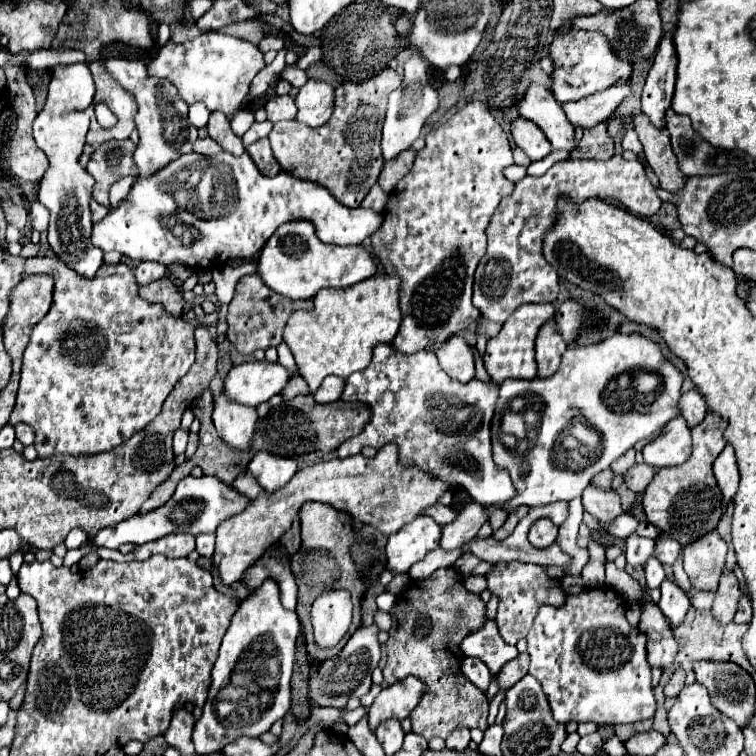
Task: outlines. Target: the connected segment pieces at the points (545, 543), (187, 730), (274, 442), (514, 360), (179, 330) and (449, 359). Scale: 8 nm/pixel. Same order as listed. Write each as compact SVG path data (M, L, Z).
M538 519L528 533L528 541L536 547L536 549L544 549L550 547L556 541L558 535L558 527L550 521L550 519Z
M178 709L170 721L168 731L164 733L164 739L170 747L180 751L180 755L192 755L192 729L194 729L194 717L186 709Z
M298 395L290 401L284 401L278 407L272 407L270 413L258 421L252 453L268 451L280 457L302 459L310 453L332 453L338 449L340 443L360 433L362 425L370 419L370 409L364 405L350 405L344 407L344 401L334 401L330 405L320 405L314 401L312 395Z
M526 303L520 305L508 321L502 325L500 333L492 339L488 339L486 353L484 353L484 367L492 381L498 385L504 379L534 379L536 377L536 359L534 359L534 341L538 337L538 331L552 321L556 309L552 303Z
M28 257L24 259L24 274L48 274L54 277L54 303L50 307L50 311L46 313L46 317L32 329L30 335L30 343L24 351L22 357L22 375L20 375L20 389L18 389L18 397L16 397L16 405L14 411L10 415L10 425L18 425L18 423L26 423L34 429L34 447L38 451L40 459L48 459L54 455L62 455L62 453L70 453L72 457L80 457L80 455L96 455L96 453L104 453L110 451L118 445L122 445L124 441L128 441L136 431L142 431L162 409L162 403L166 401L166 397L170 395L170 391L174 389L174 385L190 371L190 367L196 361L196 343L194 343L194 325L190 321L184 319L174 319L170 317L160 305L148 303L144 299L140 299L138 295L138 285L136 279L132 277L132 267L126 263L116 263L116 265L102 265L102 269L92 277L82 277L76 271L72 271L66 263L62 263L60 259L50 259L50 257Z
M450 337L446 345L436 351L436 357L440 359L440 367L444 367L452 379L460 383L474 379L474 357L470 345L464 339Z

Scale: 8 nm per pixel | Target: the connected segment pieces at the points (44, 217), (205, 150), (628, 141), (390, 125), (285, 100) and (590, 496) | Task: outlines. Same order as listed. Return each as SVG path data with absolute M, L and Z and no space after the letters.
M38 201L30 209L30 219L32 219L32 227L36 231L42 233L48 229L48 209L44 209L44 205L40 205Z
M206 137L206 139L198 139L196 145L194 145L194 153L200 153L200 155L204 155L204 157L218 155L220 151L222 151L222 147L220 147L216 141L212 141L210 137Z
M626 123L620 145L622 145L622 149L630 149L630 151L633 151L636 154L643 152L642 143L640 143L640 139L638 139L638 135L636 135L632 123Z
M414 51L414 55L404 63L402 87L396 89L390 95L388 111L386 111L386 119L384 119L384 133L382 133L382 155L384 155L384 161L390 161L398 153L410 149L410 145L420 137L420 131L422 131L426 119L438 109L438 93L430 85L428 67L430 65L422 57L420 51Z
M276 95L272 97L268 103L266 103L266 113L268 113L268 119L272 123L276 121L286 121L286 119L294 119L298 109L296 109L296 103L290 95Z
M586 487L582 493L582 503L584 503L584 509L598 519L602 529L608 529L612 525L612 521L618 515L622 515L620 497L614 489L602 491L602 489L594 489L594 487Z

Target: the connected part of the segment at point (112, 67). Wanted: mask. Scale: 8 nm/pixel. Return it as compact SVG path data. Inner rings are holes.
M104 59L102 65L106 71L116 77L116 81L134 95L138 103L136 113L136 129L140 133L140 143L134 151L134 165L138 167L138 177L150 177L164 169L168 163L178 159L184 153L192 151L194 141L198 139L198 131L188 121L188 107L178 95L178 89L156 77L148 77L146 67L142 61L130 61L130 59Z

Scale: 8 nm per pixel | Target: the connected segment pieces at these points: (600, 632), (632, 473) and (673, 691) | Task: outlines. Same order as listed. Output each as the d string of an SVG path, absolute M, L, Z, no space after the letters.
M610 587L568 595L562 607L540 607L528 633L530 675L542 683L558 723L636 723L654 717L646 635L626 621L626 601Z
M640 463L628 469L628 473L624 475L624 485L634 493L644 493L644 489L648 487L654 475L656 475L656 467Z
M678 667L678 669L674 671L674 675L670 677L666 689L664 689L666 697L676 697L676 695L682 691L682 687L684 687L684 679L686 679L686 671L684 671L682 667Z

